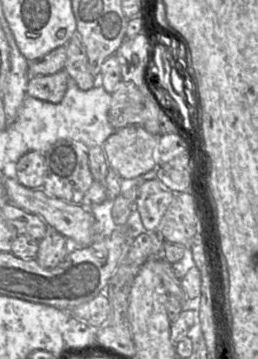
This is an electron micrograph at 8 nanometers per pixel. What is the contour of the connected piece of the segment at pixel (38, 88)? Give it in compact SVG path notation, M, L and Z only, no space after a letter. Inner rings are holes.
M61 69L56 73L28 78L27 95L51 103L60 102L67 89L68 73Z

